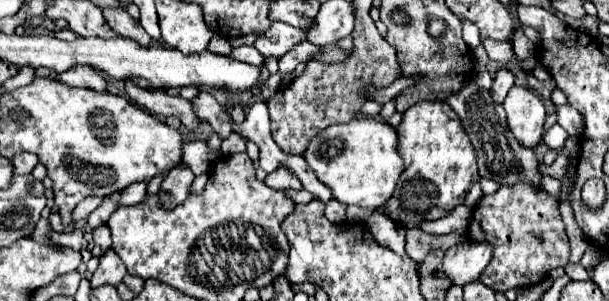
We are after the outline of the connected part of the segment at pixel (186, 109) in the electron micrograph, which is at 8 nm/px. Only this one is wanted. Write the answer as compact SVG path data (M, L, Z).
M126 82L126 92L128 96L138 104L144 106L148 112L156 114L156 116L174 116L180 118L180 122L188 128L194 130L200 126L200 120L192 108L192 102L184 100L178 94L168 94L168 92L148 92L142 88L136 88L132 82Z

